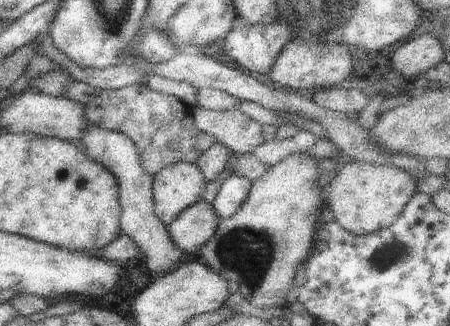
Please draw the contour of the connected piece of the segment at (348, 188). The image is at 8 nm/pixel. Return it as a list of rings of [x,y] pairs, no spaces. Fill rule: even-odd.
[[[345,160],[340,165],[338,172],[333,173],[333,176],[326,182],[328,198],[325,207],[332,210],[334,220],[352,234],[378,233],[382,228],[389,227],[400,216],[402,209],[417,192],[417,183],[418,179],[408,171],[390,165]]]

